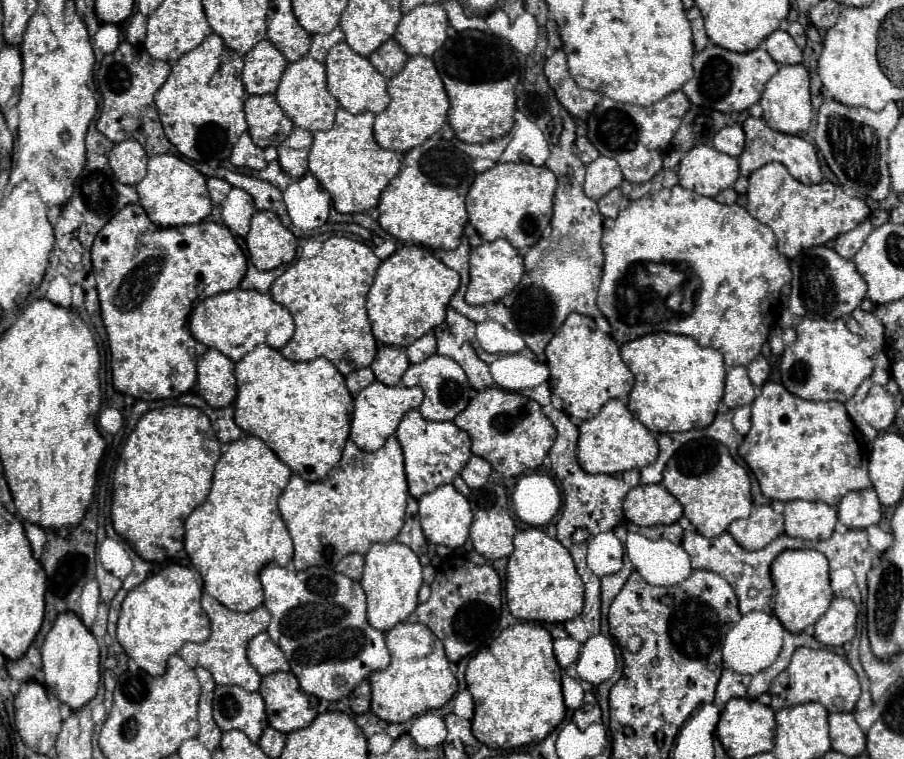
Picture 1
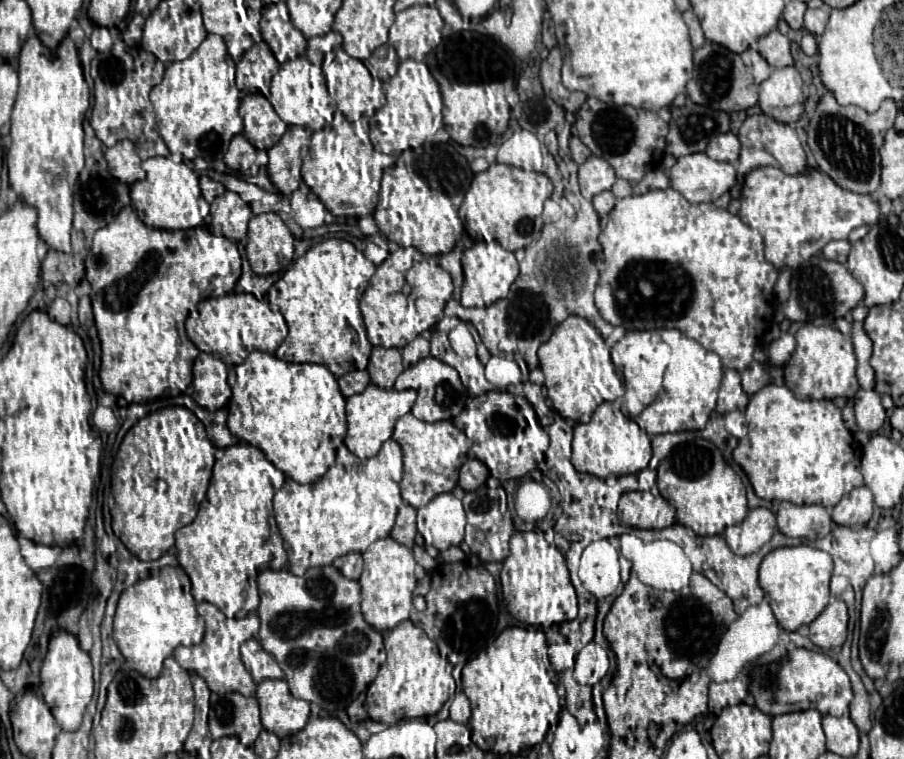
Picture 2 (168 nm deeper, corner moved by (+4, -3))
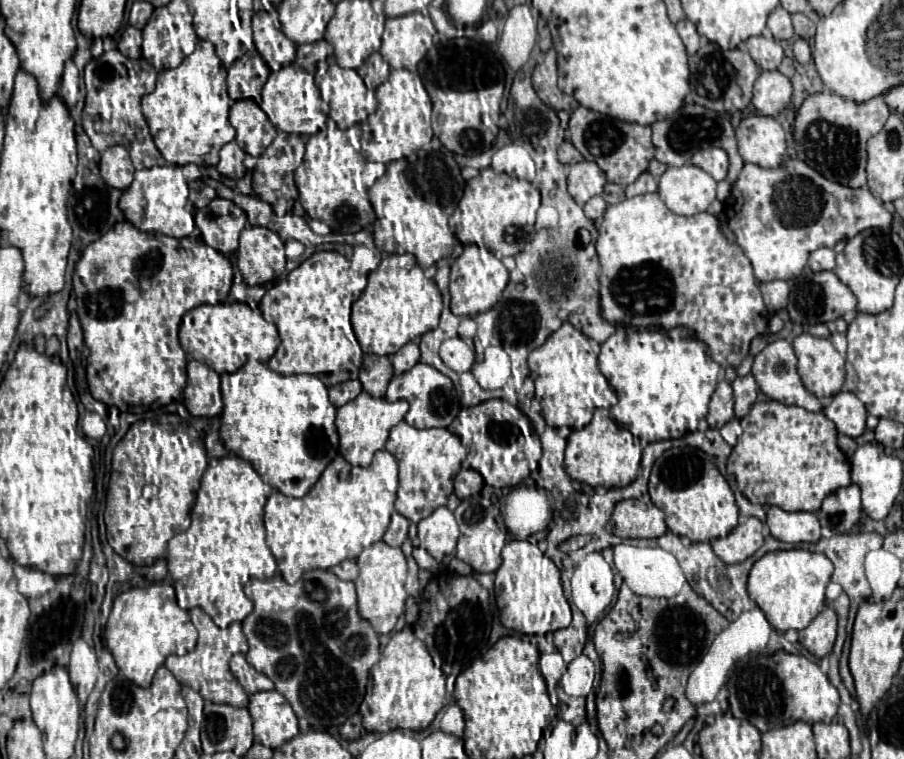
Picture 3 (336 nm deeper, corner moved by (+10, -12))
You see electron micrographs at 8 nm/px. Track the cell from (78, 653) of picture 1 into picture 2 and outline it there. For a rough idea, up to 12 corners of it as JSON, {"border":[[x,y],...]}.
{"border":[[54,631],[40,693],[60,729],[78,729],[94,695],[92,659]]}

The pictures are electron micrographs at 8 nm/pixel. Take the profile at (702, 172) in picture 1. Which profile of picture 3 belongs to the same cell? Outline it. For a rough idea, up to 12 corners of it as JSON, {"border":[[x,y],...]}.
{"border":[[694,164],[668,168],[662,202],[692,216],[716,200],[716,180]]}

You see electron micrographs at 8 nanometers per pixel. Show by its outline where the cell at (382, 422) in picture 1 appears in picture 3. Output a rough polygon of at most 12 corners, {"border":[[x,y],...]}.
{"border":[[360,392],[340,406],[340,454],[366,468],[408,412]]}

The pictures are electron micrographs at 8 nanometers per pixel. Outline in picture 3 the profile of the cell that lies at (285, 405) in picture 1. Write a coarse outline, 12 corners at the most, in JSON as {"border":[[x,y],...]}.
{"border":[[312,374],[220,376],[224,446],[302,498],[338,454]]}

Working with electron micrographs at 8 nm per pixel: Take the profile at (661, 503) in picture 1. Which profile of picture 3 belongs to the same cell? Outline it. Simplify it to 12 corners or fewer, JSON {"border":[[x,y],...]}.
{"border":[[649,494],[618,502],[612,532],[620,538],[660,538],[664,512]]}

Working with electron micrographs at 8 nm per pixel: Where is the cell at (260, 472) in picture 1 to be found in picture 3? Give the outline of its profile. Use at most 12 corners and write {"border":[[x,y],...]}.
{"border":[[224,456],[190,528],[168,542],[188,606],[220,628],[252,612],[244,584],[276,572],[272,488]]}

